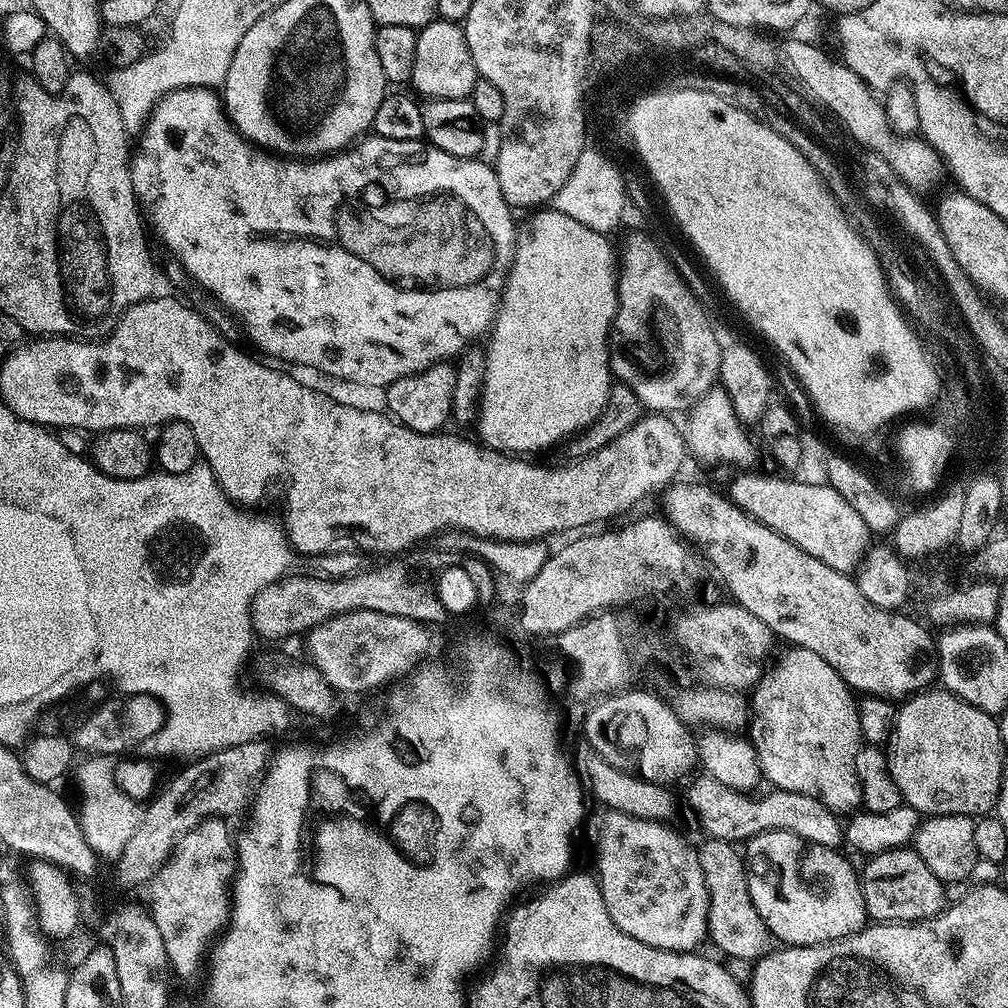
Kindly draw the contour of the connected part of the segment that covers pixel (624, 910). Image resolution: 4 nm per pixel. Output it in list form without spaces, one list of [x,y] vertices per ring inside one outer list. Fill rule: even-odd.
[[[611,810],[605,811],[603,814],[605,816],[600,820],[600,833],[596,836],[597,870],[595,869],[595,871],[598,873],[600,893],[606,902],[606,910],[610,914],[614,926],[618,926],[618,930],[622,930],[622,934],[630,934],[630,938],[638,938],[638,942],[646,942],[646,946],[654,946],[658,950],[696,952],[700,944],[708,939],[708,891],[706,890],[706,882],[702,878],[702,866],[698,862],[697,849],[691,848],[678,833],[671,832],[667,823],[646,818],[634,818]]]

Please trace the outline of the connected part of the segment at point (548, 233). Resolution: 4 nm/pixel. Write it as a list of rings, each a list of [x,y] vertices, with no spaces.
[[[548,210],[533,211],[529,215],[533,216],[519,225],[512,264],[484,352],[484,379],[479,387],[474,427],[487,447],[505,454],[540,452],[563,436],[581,432],[599,417],[614,383],[608,352],[612,319],[616,316],[618,272],[614,267],[614,248],[612,252],[605,233],[590,230],[561,212],[544,211]]]

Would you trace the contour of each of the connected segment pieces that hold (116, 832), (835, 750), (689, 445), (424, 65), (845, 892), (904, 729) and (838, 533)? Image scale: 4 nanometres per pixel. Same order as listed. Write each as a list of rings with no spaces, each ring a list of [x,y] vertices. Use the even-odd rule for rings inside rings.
[[[94,756],[86,762],[77,765],[74,772],[76,784],[80,794],[80,808],[78,804],[78,818],[82,826],[83,837],[93,853],[101,859],[108,858],[110,862],[120,856],[130,842],[142,815],[141,805],[130,799],[121,789],[117,779],[117,761],[113,757]]]
[[[795,646],[787,650],[789,652],[781,658],[780,664],[773,668],[771,665],[750,692],[750,739],[756,747],[763,779],[782,792],[810,794],[810,798],[818,798],[818,802],[825,804],[831,812],[855,813],[861,807],[856,769],[856,759],[862,747],[857,697],[822,654]]]
[[[719,386],[708,389],[708,393],[692,405],[683,421],[682,431],[687,451],[692,452],[704,464],[733,464],[736,470],[748,470],[756,460],[756,448],[748,437],[749,429],[738,418],[726,390]]]
[[[434,18],[417,31],[414,70],[410,84],[417,88],[415,91],[421,97],[428,100],[467,100],[471,97],[477,79],[466,34],[457,21]]]
[[[763,832],[747,841],[746,867],[750,898],[762,914],[769,933],[784,946],[825,944],[828,940],[846,938],[869,923],[861,877],[852,864],[834,848],[809,844],[793,832]]]
[[[936,686],[907,697],[897,707],[891,744],[888,758],[890,774],[894,774],[894,782],[898,782],[901,801],[914,811],[925,817],[962,814],[979,818],[995,809],[1002,782],[1002,766],[1006,762],[1006,745],[1002,742],[997,717],[978,710],[978,706],[970,706],[970,702],[958,698],[953,692]]]
[[[740,474],[736,481],[729,488],[726,488],[727,495],[732,503],[745,512],[749,512],[755,520],[762,522],[767,528],[773,528],[778,534],[782,534],[794,546],[806,550],[806,554],[814,554],[826,566],[830,566],[839,572],[855,573],[861,566],[861,560],[870,548],[870,533],[866,522],[855,512],[854,506],[842,498],[838,490],[834,490],[827,482],[821,484],[803,484],[800,480],[783,480],[780,476],[748,476],[752,474]]]

